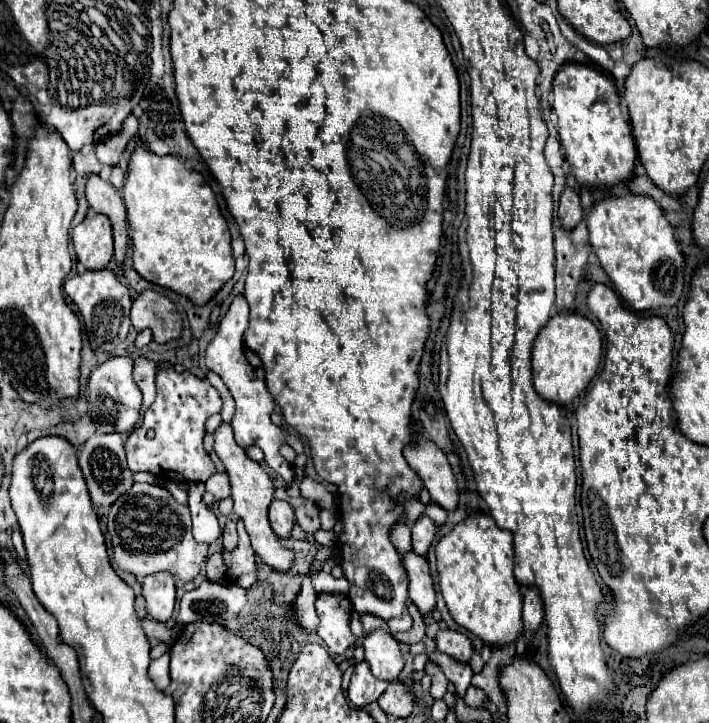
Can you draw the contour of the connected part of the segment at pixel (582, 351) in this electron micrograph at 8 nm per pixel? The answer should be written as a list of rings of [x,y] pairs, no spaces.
[[[557,314],[539,332],[533,344],[533,384],[537,394],[553,404],[567,406],[585,392],[599,370],[601,362],[601,334],[597,326],[579,314]]]

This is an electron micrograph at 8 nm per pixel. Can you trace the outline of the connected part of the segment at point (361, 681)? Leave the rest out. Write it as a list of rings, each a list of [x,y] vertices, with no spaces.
[[[361,662],[355,666],[355,674],[351,678],[349,684],[349,700],[355,706],[365,706],[373,700],[377,700],[387,688],[385,680],[377,680],[371,672],[369,672],[369,664]]]

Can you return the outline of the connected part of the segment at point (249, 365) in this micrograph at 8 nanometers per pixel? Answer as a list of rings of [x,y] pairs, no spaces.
[[[239,294],[233,298],[227,314],[221,318],[217,332],[213,336],[213,340],[207,346],[207,354],[205,354],[205,364],[209,370],[213,370],[215,374],[221,376],[221,380],[225,382],[225,386],[229,388],[231,396],[235,398],[235,416],[231,420],[233,432],[235,432],[235,440],[239,446],[249,448],[249,446],[259,446],[265,452],[265,462],[285,480],[291,482],[293,480],[293,466],[289,462],[285,462],[285,458],[279,454],[279,448],[285,444],[287,436],[299,436],[295,430],[283,430],[279,426],[275,426],[271,422],[271,414],[275,410],[275,402],[269,396],[267,388],[265,388],[265,374],[263,374],[263,364],[259,360],[259,356],[255,352],[251,352],[249,348],[245,348],[243,344],[243,332],[249,320],[249,306],[247,300]]]

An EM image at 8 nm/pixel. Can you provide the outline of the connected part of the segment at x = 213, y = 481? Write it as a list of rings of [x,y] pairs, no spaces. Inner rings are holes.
[[[215,474],[211,476],[207,482],[205,482],[205,488],[209,494],[213,494],[215,500],[223,500],[231,494],[231,488],[229,488],[229,478],[225,474]]]

